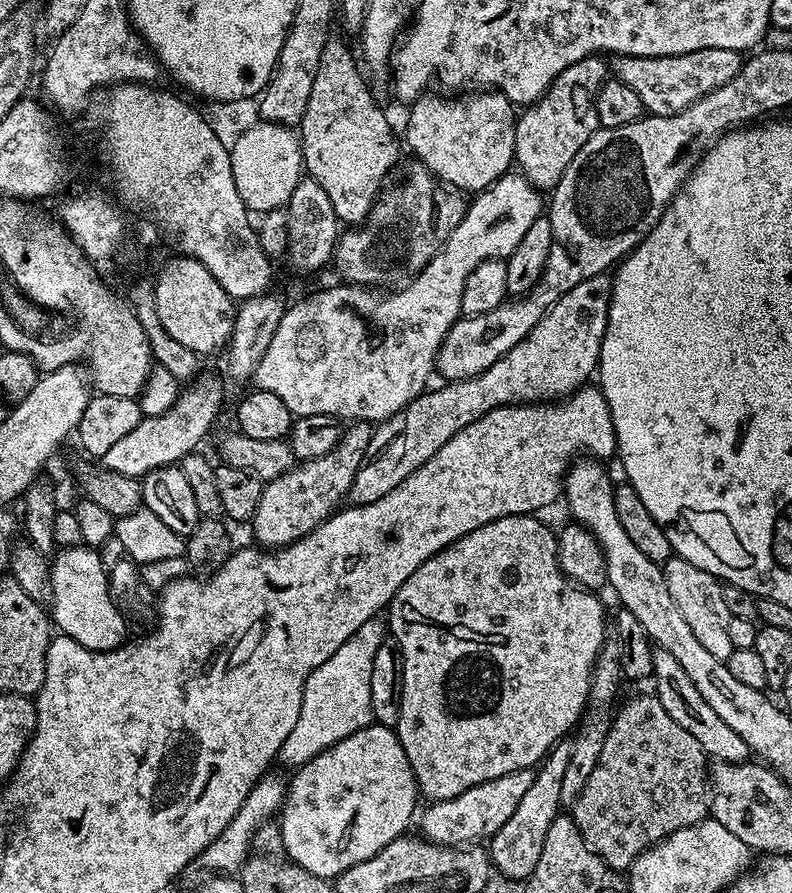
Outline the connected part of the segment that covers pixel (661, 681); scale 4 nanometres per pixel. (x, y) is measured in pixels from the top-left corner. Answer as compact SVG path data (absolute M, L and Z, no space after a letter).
M656 648L652 657L654 666L651 679L656 680L654 694L658 698L658 702L662 702L666 714L670 714L670 718L674 718L674 722L678 722L678 726L682 726L682 730L694 734L694 738L698 738L705 753L713 761L726 764L745 763L750 756L750 749L746 746L746 742L742 742L742 737L735 730L730 730L730 726L726 726L726 722L722 722L722 718L718 718L718 714L714 714L714 709L706 703L706 698L702 698L702 694L698 694L698 686L694 686L694 682L690 682L686 670L682 670L681 664L661 648Z

